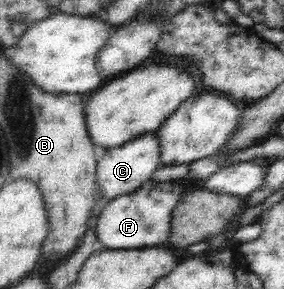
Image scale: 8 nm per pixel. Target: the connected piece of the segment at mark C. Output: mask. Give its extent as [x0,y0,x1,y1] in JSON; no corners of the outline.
[96,131,160,202]

